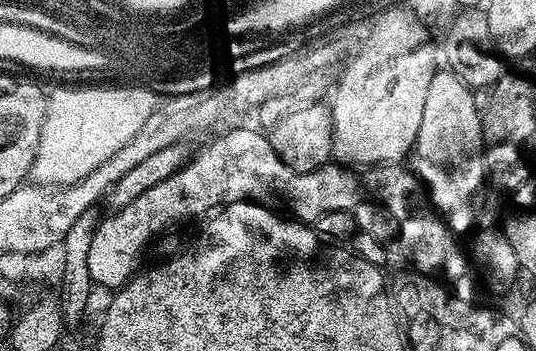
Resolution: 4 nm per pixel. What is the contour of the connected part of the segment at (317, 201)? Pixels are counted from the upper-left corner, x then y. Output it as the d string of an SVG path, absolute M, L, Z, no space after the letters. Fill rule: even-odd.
M236 127L225 135L220 135L209 147L204 147L200 152L193 154L178 173L170 173L166 181L158 181L151 189L146 189L142 197L137 197L126 205L126 209L113 211L107 217L101 218L96 224L96 231L90 241L90 254L86 265L90 265L90 277L97 288L112 287L119 289L137 274L141 266L140 254L144 246L151 239L156 239L167 227L175 223L184 223L187 219L196 219L199 215L207 216L221 207L230 203L263 203L273 209L283 209L291 218L309 225L315 224L318 217L335 211L351 211L353 207L365 202L364 187L369 191L371 198L380 203L395 219L400 222L399 246L404 246L408 259L413 263L415 270L420 273L431 273L437 280L443 281L450 288L453 295L467 303L476 303L476 279L473 264L470 262L470 255L467 250L460 248L461 240L452 234L452 230L445 225L444 220L432 210L422 184L411 170L408 171L404 165L381 165L363 172L364 183L359 179L355 170L343 165L337 165L329 161L323 167L314 169L310 173L298 173L290 169L274 153L272 140L267 134L255 131L252 127Z

